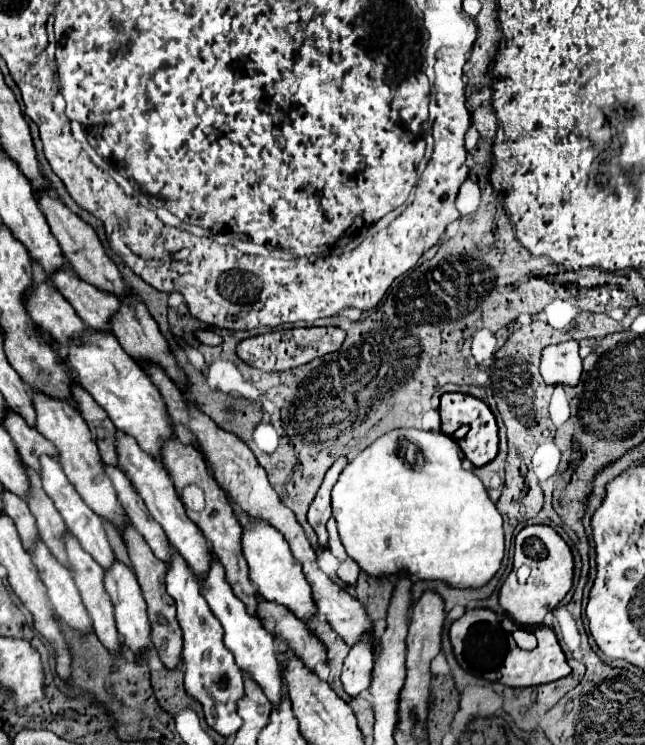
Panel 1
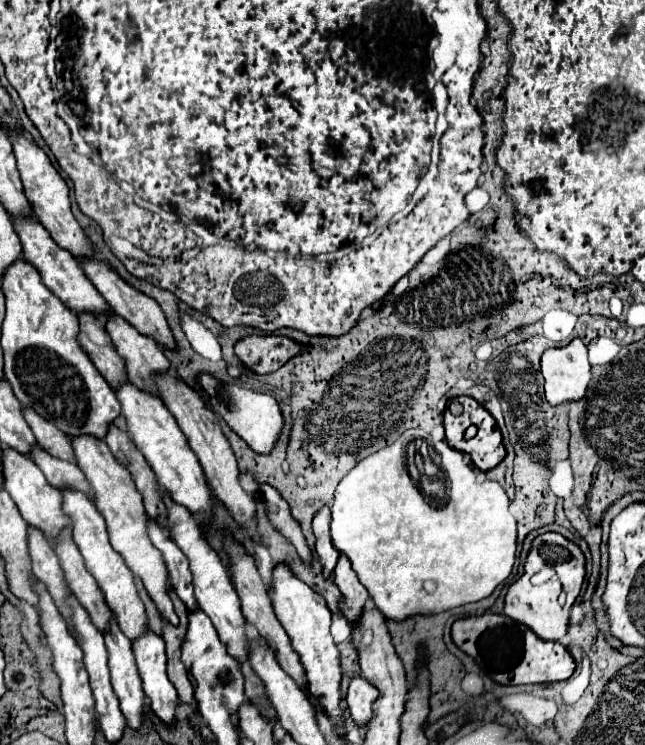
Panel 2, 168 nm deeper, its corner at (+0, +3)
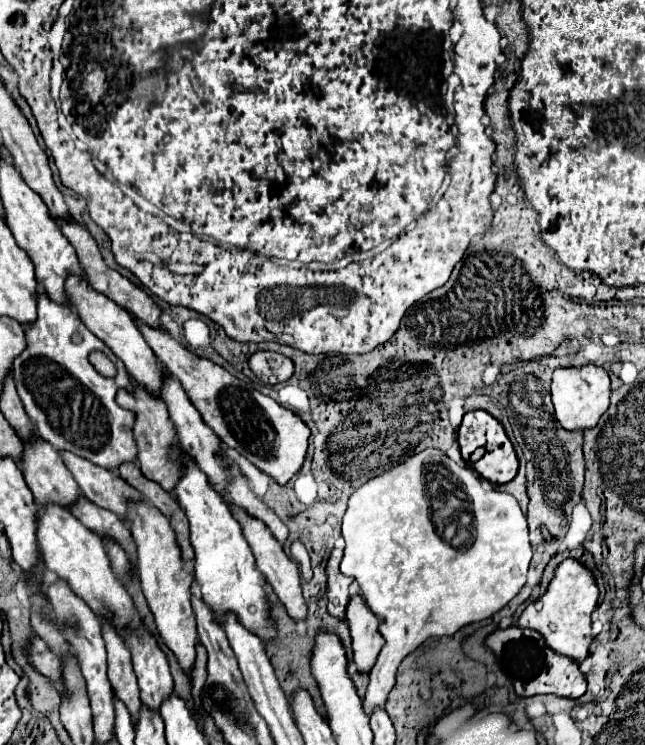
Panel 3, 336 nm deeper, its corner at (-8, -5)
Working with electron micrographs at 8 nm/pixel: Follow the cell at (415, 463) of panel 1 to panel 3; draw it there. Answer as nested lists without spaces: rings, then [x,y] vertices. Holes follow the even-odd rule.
[[[424,449],[420,453],[414,453],[390,471],[384,471],[358,487],[348,499],[348,509],[342,523],[342,537],[346,541],[346,547],[340,569],[344,575],[352,575],[356,579],[368,607],[382,619],[380,633],[386,641],[376,665],[370,671],[370,685],[364,699],[364,709],[368,711],[368,715],[372,713],[372,707],[384,707],[386,697],[394,687],[396,669],[408,653],[412,653],[428,637],[454,635],[462,625],[488,619],[490,615],[500,611],[510,599],[518,595],[518,591],[526,583],[526,571],[532,559],[526,515],[520,511],[518,501],[510,493],[496,491],[492,483],[480,479],[480,475],[476,475],[474,469],[470,469],[468,465],[460,467],[436,449]],[[434,463],[444,465],[452,473],[452,477],[460,481],[466,501],[470,503],[470,545],[452,547],[436,533],[430,501],[426,499],[426,467]]]

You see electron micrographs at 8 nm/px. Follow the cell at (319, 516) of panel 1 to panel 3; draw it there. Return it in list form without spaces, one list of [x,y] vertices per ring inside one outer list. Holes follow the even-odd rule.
[[[332,549],[328,565],[326,565],[326,573],[328,573],[328,611],[330,615],[342,617],[344,619],[344,611],[346,611],[346,603],[350,599],[348,587],[354,581],[352,577],[346,577],[340,571],[340,559],[342,559],[342,551],[340,549]]]

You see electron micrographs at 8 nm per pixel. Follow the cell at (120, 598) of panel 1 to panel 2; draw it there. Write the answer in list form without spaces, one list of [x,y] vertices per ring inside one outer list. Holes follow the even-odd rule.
[[[148,629],[132,643],[132,651],[144,681],[146,697],[150,699],[152,713],[168,727],[176,727],[174,703],[178,701],[178,693],[166,675],[166,651],[162,637]]]

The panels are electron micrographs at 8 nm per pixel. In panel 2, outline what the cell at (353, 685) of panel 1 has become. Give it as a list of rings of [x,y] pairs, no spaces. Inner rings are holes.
[[[362,677],[352,679],[346,701],[348,701],[348,709],[350,709],[352,719],[360,729],[366,729],[374,717],[372,705],[374,705],[376,695],[378,695],[378,689],[374,685],[366,683]]]

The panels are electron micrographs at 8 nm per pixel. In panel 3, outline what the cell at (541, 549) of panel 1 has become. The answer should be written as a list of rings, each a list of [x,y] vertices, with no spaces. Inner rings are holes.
[[[568,557],[554,569],[554,577],[548,583],[546,593],[522,611],[516,625],[538,631],[546,639],[548,647],[552,647],[560,655],[580,661],[588,655],[588,647],[592,643],[590,615],[596,607],[596,601],[598,601],[598,585],[594,573],[580,561]]]

